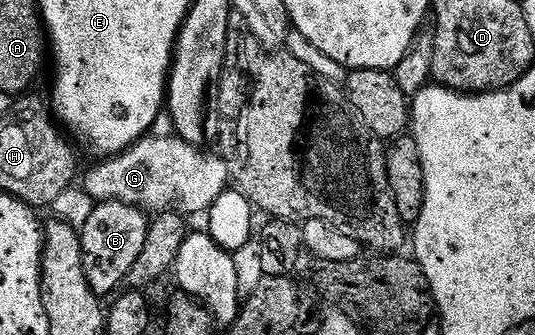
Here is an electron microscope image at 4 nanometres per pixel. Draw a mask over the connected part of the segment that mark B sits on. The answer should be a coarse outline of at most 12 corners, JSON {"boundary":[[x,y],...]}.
{"boundary":[[95,204],[80,229],[84,275],[113,294],[144,251],[147,214]]}

